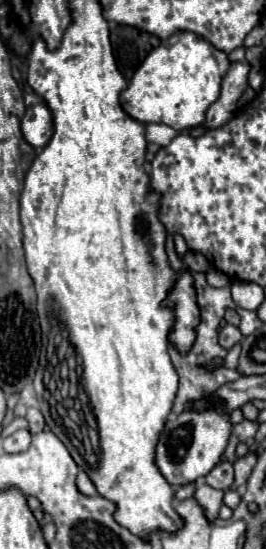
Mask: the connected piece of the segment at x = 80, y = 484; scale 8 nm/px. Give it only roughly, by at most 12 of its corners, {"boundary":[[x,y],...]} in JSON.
{"boundary":[[85,471],[77,473],[77,489],[87,497],[97,495]]}

